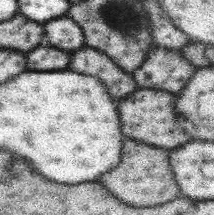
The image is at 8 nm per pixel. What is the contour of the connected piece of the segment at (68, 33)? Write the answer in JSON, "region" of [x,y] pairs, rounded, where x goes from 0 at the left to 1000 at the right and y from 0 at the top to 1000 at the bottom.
{"region":[[[313,74],[252,84],[196,121],[215,209],[313,242],[355,237],[393,209],[379,130]]]}

